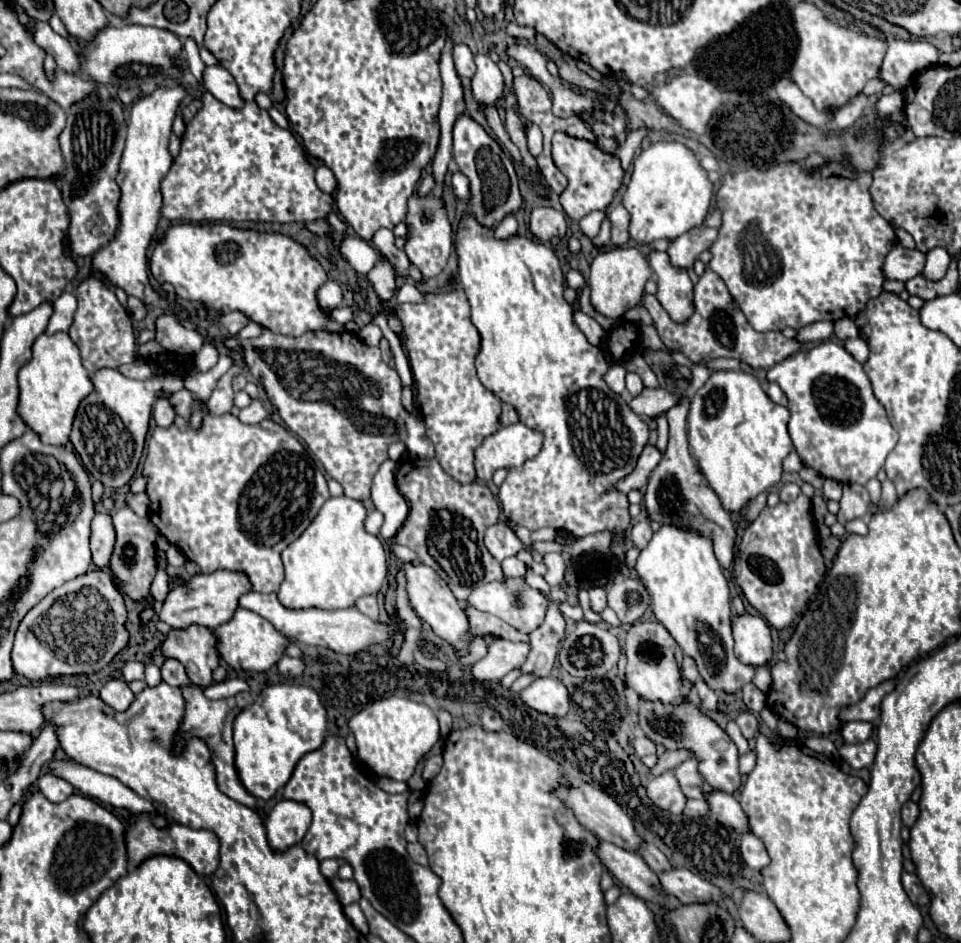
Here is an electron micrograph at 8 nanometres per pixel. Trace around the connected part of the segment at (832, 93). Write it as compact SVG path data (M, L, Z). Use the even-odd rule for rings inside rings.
M798 3L792 19L799 41L790 79L806 97L814 101L818 111L842 107L848 99L856 97L870 79L878 75L886 55L884 41L828 19L818 7L810 3Z

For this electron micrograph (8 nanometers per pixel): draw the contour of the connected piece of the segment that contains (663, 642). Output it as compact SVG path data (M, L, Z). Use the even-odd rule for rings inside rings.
M658 621L634 623L626 635L624 653L626 653L626 679L630 687L636 693L640 693L640 697L648 701L660 699L664 703L676 703L688 695L690 683L684 683L682 673L680 673L682 649L672 639L672 635L664 629L662 623Z

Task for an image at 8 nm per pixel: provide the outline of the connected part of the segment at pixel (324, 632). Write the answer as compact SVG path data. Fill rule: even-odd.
M250 591L240 597L240 607L250 609L258 613L260 617L268 619L282 635L294 637L298 643L304 645L316 645L316 647L328 647L334 653L340 655L356 655L358 651L364 651L372 645L382 645L388 639L392 639L396 633L406 633L406 623L394 615L388 621L372 621L370 617L364 617L356 609L338 609L338 611L324 611L324 609L284 609L276 597L276 593L256 593Z

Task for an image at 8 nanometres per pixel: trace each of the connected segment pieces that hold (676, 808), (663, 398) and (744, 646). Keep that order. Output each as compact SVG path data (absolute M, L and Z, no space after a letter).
M672 771L650 779L646 783L646 791L650 801L658 809L664 809L672 815L680 815L686 805L686 797L680 793L680 785L676 785L676 777L672 777Z
M646 389L642 391L642 395L638 395L636 399L630 401L630 407L638 413L638 415L646 415L646 417L656 417L660 413L666 413L672 405L678 403L678 395L666 391L666 389Z
M732 615L734 653L736 657L752 667L766 665L772 657L772 637L768 623L760 615Z

